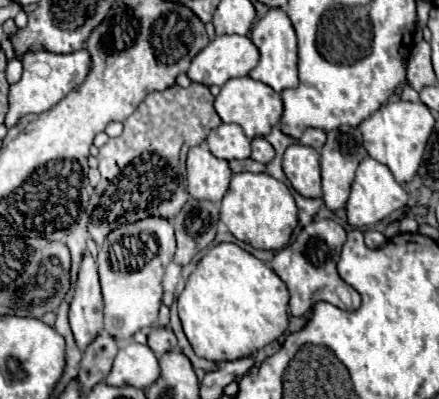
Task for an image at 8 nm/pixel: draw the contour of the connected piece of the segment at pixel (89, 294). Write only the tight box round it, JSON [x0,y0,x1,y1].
[70,252,102,350]

